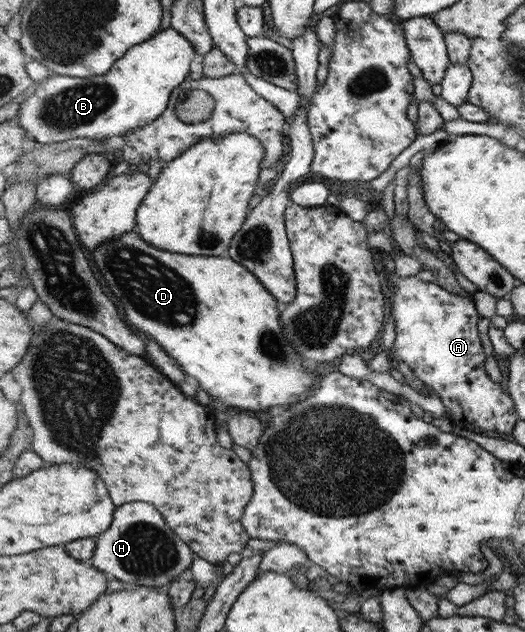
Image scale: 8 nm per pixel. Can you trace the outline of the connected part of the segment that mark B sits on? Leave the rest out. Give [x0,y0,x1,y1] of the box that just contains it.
[17,27,198,145]

